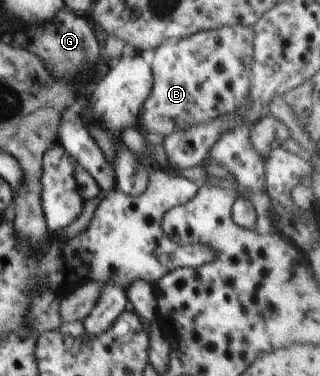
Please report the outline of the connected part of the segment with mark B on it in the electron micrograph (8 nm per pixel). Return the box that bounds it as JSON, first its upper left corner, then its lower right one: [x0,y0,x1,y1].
[138,26,255,138]

